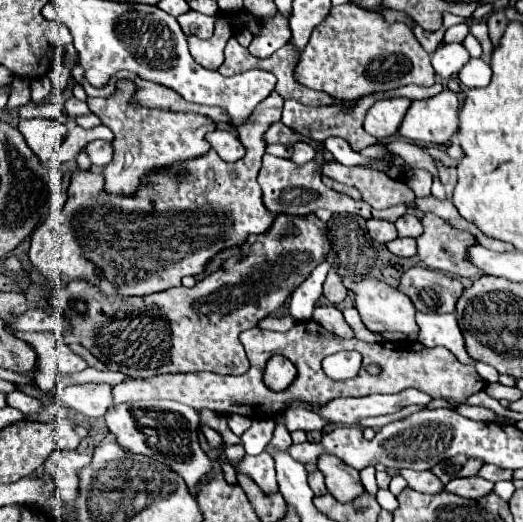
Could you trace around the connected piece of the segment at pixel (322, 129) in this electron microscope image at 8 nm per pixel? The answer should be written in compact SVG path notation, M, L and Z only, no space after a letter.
M379 92L379 94L369 94L365 98L359 98L359 104L355 104L355 112L343 112L343 108L339 108L339 104L331 104L331 106L303 106L295 100L285 100L285 108L283 108L283 124L293 128L295 132L303 134L303 136L311 136L313 140L317 142L323 142L325 138L329 136L339 136L343 140L347 140L351 144L353 150L361 150L365 146L373 146L377 144L377 140L371 138L371 134L367 134L363 130L363 120L365 120L365 114L371 106L371 102L375 104L377 100L381 98L395 98L393 92Z

